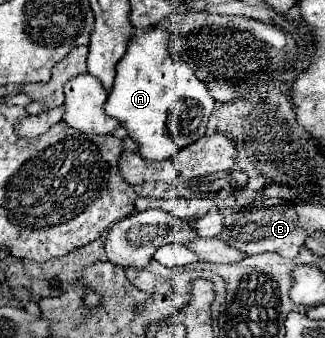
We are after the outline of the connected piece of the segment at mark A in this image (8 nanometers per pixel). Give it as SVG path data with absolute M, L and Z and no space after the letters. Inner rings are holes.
M157 26L131 36L127 50L117 64L115 84L105 102L105 112L129 130L129 136L139 144L139 154L149 162L173 158L183 146L199 140L205 134L209 114L215 108L215 98L209 96L207 86L197 80L187 62L171 56L169 40L171 34ZM133 66L141 68L133 70ZM183 102L185 112L173 112Z

